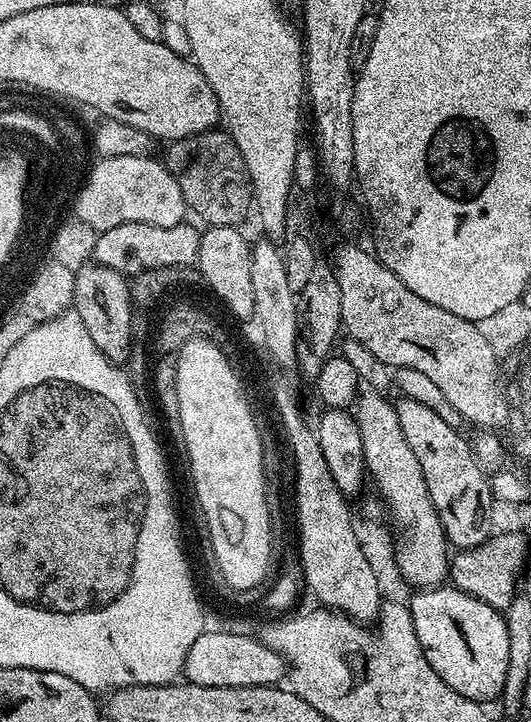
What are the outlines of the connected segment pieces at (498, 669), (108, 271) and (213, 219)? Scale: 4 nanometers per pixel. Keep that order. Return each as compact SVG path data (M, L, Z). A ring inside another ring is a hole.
M451 586L425 588L411 594L412 600L409 599L407 605L414 622L414 634L418 634L418 646L422 654L426 654L426 662L430 662L434 674L438 674L450 690L458 690L462 698L481 702L489 702L495 696L497 699L503 693L506 666L510 662L510 634L506 630L504 612Z
M95 262L84 264L75 269L74 310L82 318L86 334L90 334L94 346L106 354L112 364L127 365L131 358L134 341L131 332L131 287L127 275L113 268L107 268Z
M213 129L210 132L200 132L198 135L188 136L185 139L171 141L167 145L164 165L168 172L175 177L179 189L182 190L184 203L187 209L204 220L209 227L243 225L248 212L251 213L254 197L252 194L251 180L245 168L245 159L237 143L226 130Z

